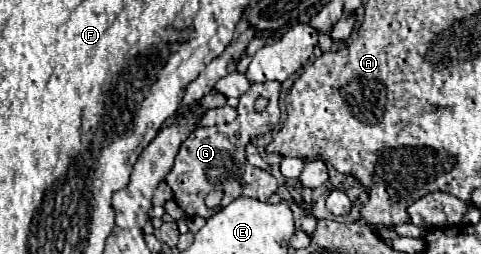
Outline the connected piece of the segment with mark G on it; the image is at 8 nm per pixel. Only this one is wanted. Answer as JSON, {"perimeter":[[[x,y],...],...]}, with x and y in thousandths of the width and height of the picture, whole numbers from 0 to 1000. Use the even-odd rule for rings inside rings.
{"perimeter":[[[555,319],[555,327],[526,327],[522,350],[509,366],[509,390],[497,390],[497,453],[484,484],[455,492],[455,500],[410,500],[380,563],[364,618],[364,657],[343,697],[347,728],[360,744],[364,799],[389,839],[389,846],[414,846],[414,854],[439,854],[451,839],[451,823],[426,823],[426,768],[443,744],[459,744],[464,807],[476,807],[497,768],[526,776],[538,791],[555,791],[576,752],[576,713],[563,681],[534,665],[518,650],[509,626],[509,579],[522,563],[538,524],[559,524],[568,484],[580,484],[584,437],[580,437],[580,319]],[[534,382],[559,382],[559,413],[551,445],[530,445],[526,406]]]}

